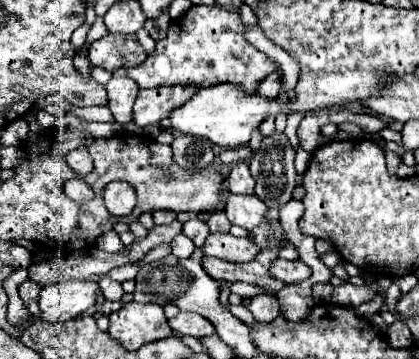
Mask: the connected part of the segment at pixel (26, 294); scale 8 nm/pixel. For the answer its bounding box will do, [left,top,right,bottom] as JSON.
[18,280,42,318]

